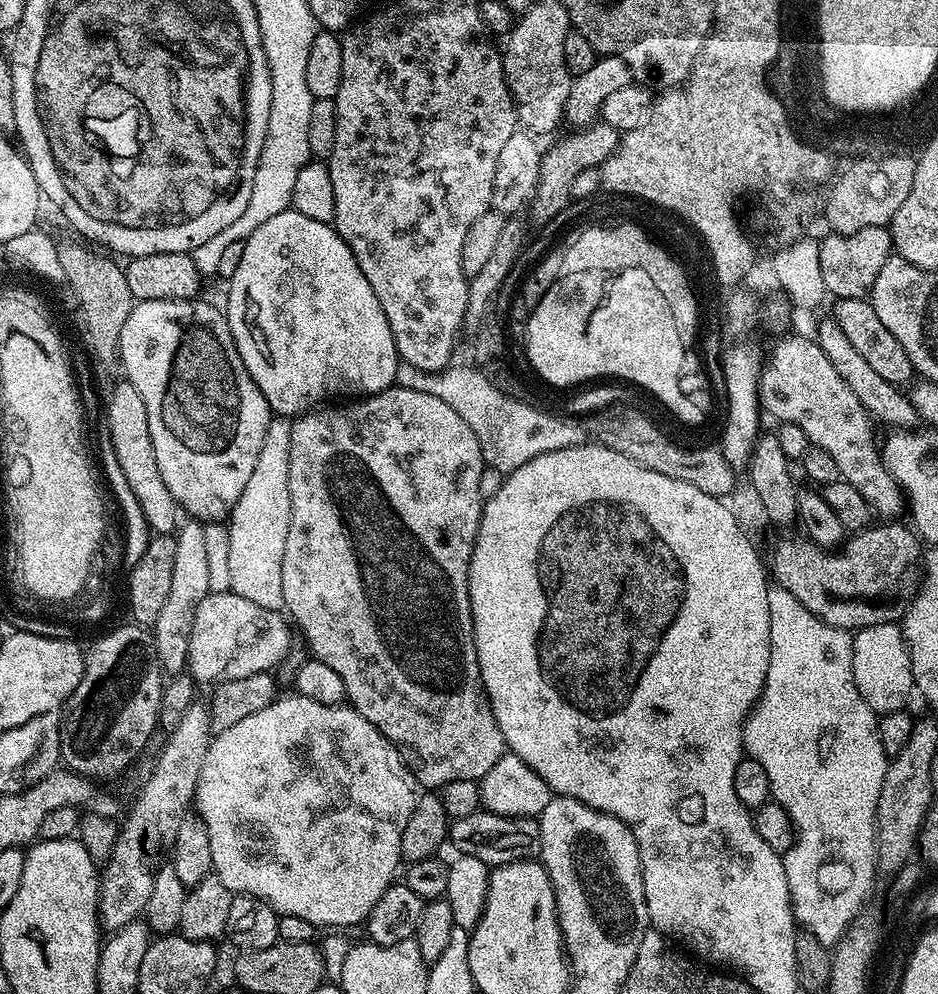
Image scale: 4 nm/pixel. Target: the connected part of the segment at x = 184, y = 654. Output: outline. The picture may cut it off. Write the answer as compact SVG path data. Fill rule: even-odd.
M191 518L185 519L174 533L174 571L170 577L170 594L166 594L166 603L158 618L150 626L152 645L161 669L168 674L180 674L185 671L188 659L191 624L195 620L195 608L211 592L209 581L209 563L206 562L205 525Z

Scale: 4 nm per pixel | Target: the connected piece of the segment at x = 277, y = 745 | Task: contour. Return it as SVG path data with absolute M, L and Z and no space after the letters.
M281 695L270 706L266 706L266 710L258 710L258 714L242 718L242 722L230 726L230 730L213 735L198 774L194 812L209 835L212 872L233 894L264 900L280 916L306 918L306 922L316 925L320 930L348 930L344 928L351 924L363 925L367 921L370 910L374 910L374 902L378 902L378 898L382 898L384 891L397 879L402 864L402 830L398 824L400 751L373 724L366 722L366 718L362 718L355 708L344 704L322 706L322 702L314 702L314 698L291 695Z

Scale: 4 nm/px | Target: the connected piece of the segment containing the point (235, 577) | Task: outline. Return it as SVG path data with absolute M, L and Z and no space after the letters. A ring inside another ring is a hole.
M284 418L268 421L266 438L262 438L262 451L258 454L258 463L254 465L254 474L242 490L242 498L234 506L226 525L230 540L230 591L241 595L255 605L266 610L280 612L284 606L282 598L282 554L286 550L286 534L290 530L290 430L291 423Z

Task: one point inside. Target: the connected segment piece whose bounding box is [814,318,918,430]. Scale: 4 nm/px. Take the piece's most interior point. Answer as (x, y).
(884, 401)

